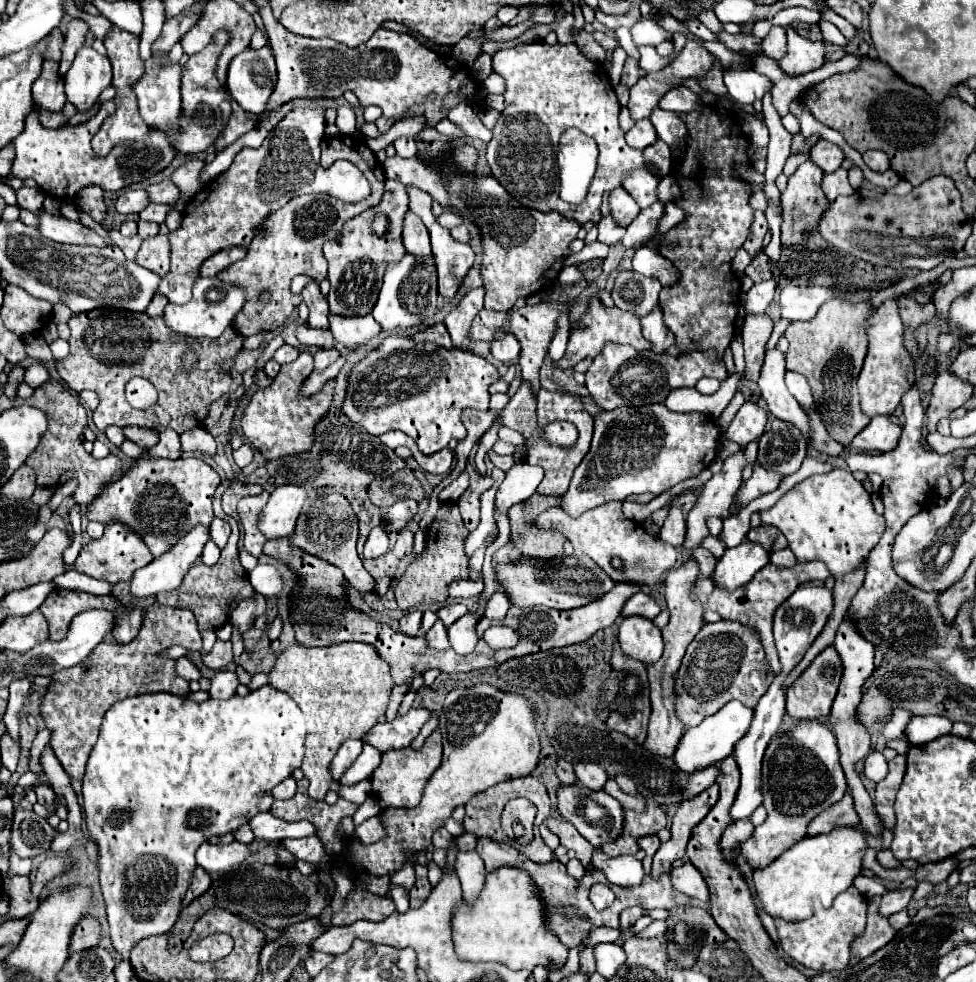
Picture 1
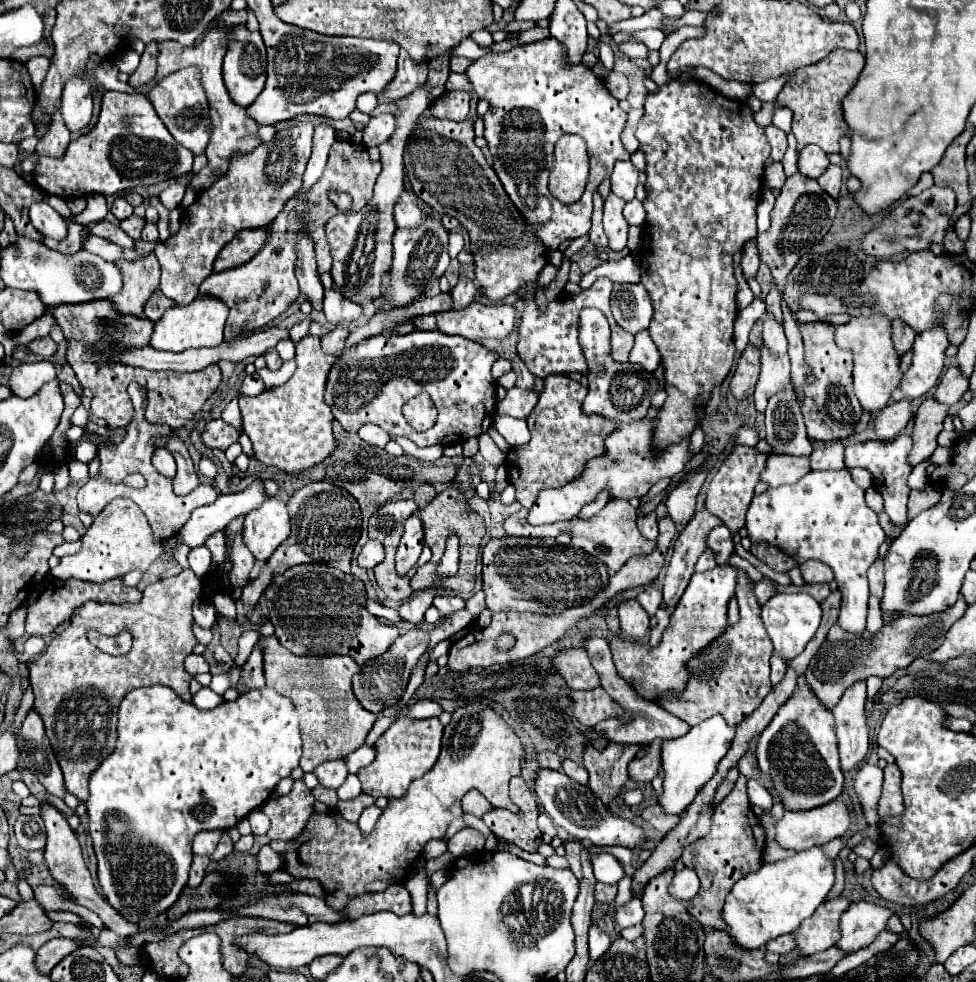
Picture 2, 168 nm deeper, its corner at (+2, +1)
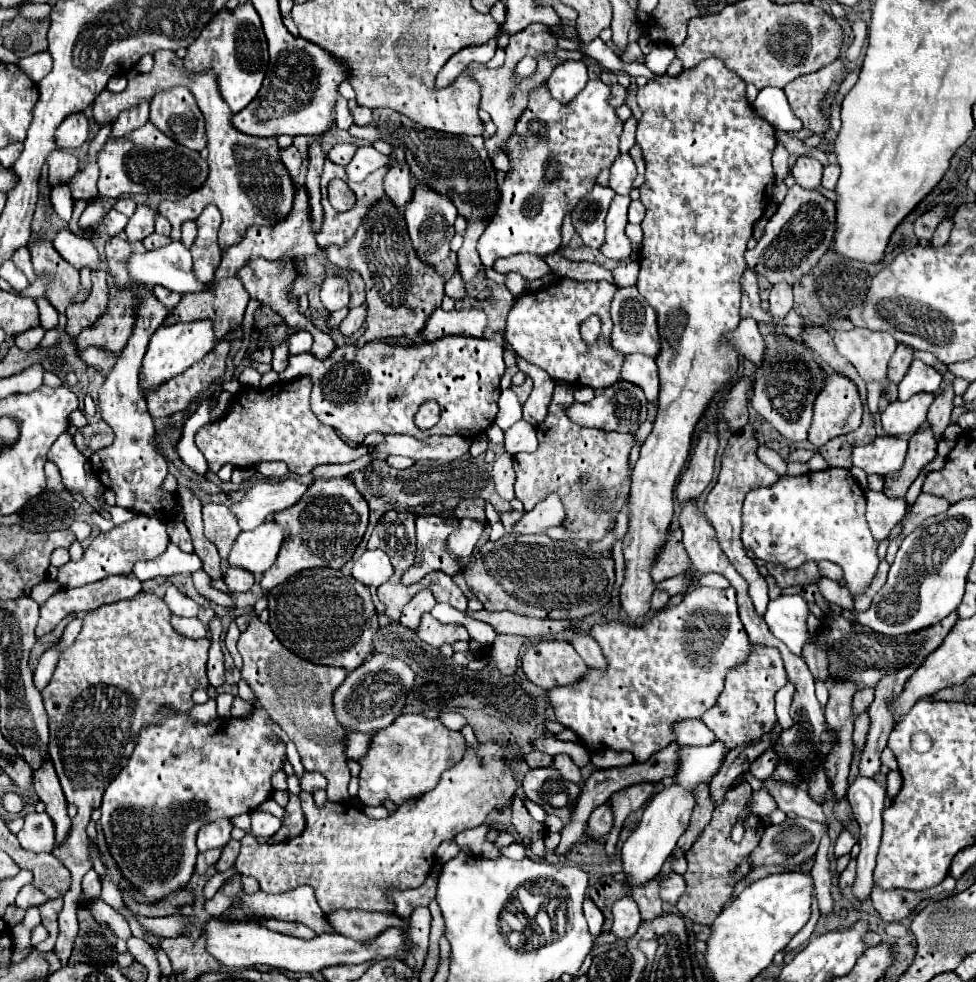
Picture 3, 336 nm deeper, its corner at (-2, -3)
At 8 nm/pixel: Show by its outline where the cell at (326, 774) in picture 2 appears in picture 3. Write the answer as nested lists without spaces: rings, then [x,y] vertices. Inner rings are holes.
[[[305,771],[303,777],[299,779],[301,791],[309,791],[309,793],[313,793],[317,789],[325,789],[325,783],[327,783],[327,779],[321,773],[309,773],[309,771]]]

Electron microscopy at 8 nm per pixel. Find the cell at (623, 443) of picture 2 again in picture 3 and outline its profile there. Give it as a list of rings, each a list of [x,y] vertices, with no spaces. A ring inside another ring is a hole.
[[[549,495],[549,499],[537,503],[533,511],[523,513],[523,517],[515,523],[513,531],[521,535],[543,533],[549,527],[561,525],[563,517],[565,517],[565,509],[561,507],[561,499],[557,499],[557,495]]]

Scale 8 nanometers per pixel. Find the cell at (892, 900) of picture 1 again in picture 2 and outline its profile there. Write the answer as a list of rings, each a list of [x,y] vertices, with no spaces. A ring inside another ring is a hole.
[[[857,901],[841,917],[841,947],[847,953],[853,953],[869,945],[885,927],[893,911],[885,905],[871,901]]]

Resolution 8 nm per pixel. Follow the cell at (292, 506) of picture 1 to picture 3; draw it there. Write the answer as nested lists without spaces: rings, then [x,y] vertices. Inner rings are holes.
[[[273,519],[265,521],[253,531],[243,531],[233,543],[229,565],[261,575],[275,563],[283,539],[283,531],[277,527],[277,523],[273,523]]]

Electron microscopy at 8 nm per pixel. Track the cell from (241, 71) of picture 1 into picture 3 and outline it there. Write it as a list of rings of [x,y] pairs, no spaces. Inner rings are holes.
[[[251,3],[237,5],[233,11],[221,9],[201,31],[199,39],[187,47],[185,55],[185,69],[191,73],[205,73],[211,69],[217,75],[217,87],[223,97],[223,101],[229,105],[233,113],[245,109],[257,91],[261,89],[269,53],[267,53],[267,41],[263,35],[263,27],[259,21],[259,15]]]

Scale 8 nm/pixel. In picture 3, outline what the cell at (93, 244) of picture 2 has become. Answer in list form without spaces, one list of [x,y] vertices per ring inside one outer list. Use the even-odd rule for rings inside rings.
[[[173,241],[167,247],[161,247],[157,251],[145,251],[141,255],[131,255],[127,261],[127,271],[129,271],[133,281],[145,283],[147,287],[161,285],[161,287],[175,291],[175,293],[201,293],[201,291],[207,291],[211,287],[211,283],[201,283],[193,275],[191,253],[183,247],[181,241]]]

